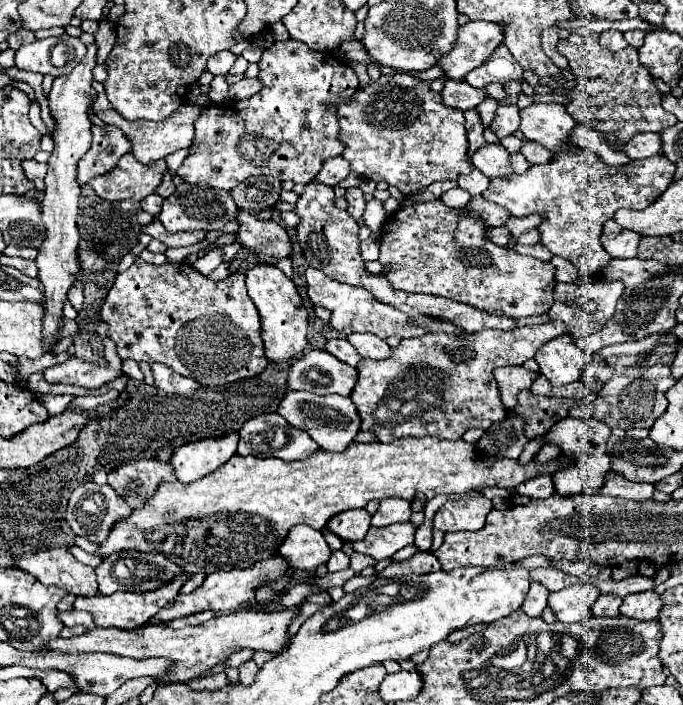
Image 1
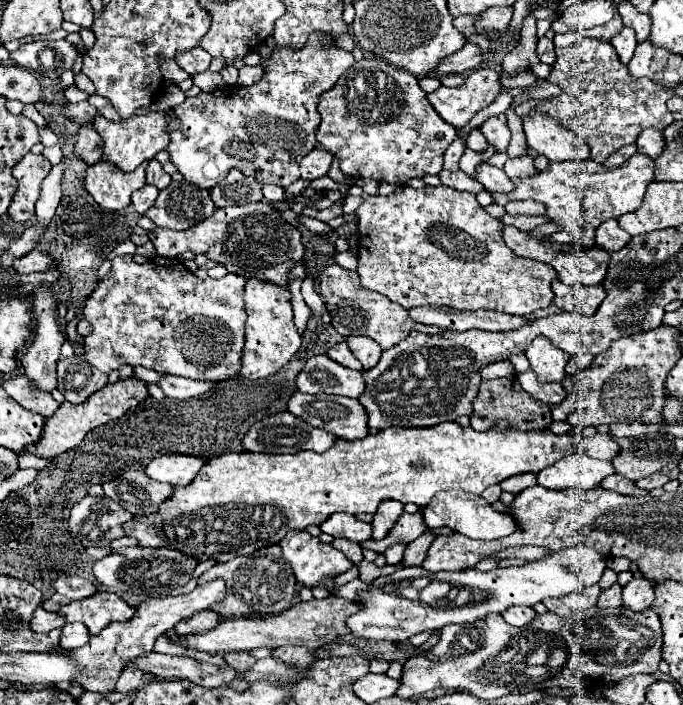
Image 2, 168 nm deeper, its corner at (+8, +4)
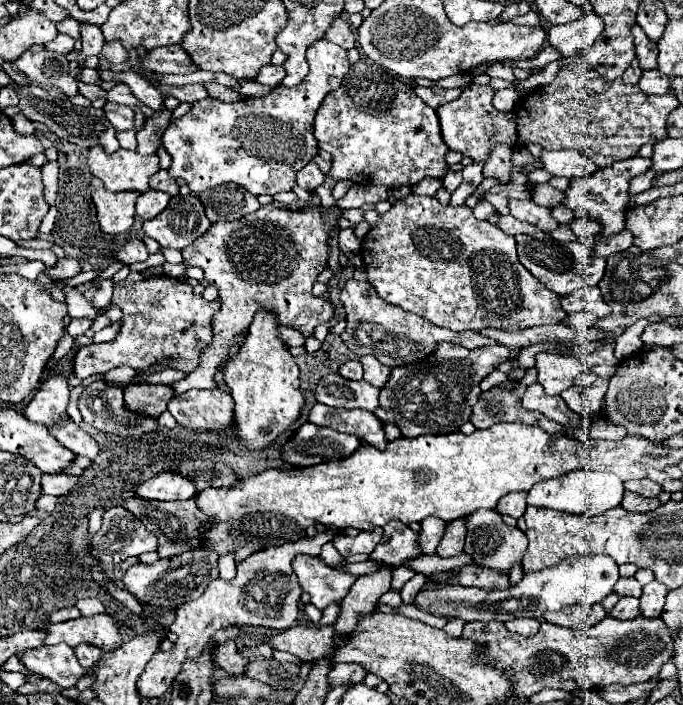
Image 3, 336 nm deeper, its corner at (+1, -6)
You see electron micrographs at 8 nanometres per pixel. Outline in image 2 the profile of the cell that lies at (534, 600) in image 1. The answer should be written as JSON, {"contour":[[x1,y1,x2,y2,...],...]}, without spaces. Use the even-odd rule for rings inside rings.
{"contour":[[512,606,502,612,502,618,512,626,524,626,536,618,536,610,530,606]]}

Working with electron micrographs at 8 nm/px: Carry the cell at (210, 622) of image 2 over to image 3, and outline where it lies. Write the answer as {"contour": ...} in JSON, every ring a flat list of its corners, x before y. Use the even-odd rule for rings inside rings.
{"contour":[[233,640,217,646,215,652,213,652,213,656,215,656,215,662,217,662,227,674,231,674,231,676,245,674,245,668,249,666,249,658,239,656]]}

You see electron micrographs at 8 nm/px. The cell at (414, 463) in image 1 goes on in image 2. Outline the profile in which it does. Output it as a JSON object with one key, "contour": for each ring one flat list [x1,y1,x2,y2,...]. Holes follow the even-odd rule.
{"contour":[[444,422,430,428,386,428,374,436,366,436,360,440,338,440,330,450,322,454,222,454,214,460,208,460,202,466,200,474,188,486,176,486,174,494,166,502,162,502,154,514,142,518,134,516,132,536,138,540,138,546,174,548,186,556,196,558,198,562,214,560,220,564,236,556,252,554,254,550,274,546,290,530,306,528,310,524,320,526,334,512,346,512,354,516,360,512,374,514,378,504,386,498,398,500,402,504,414,502,416,506,424,508,440,490,466,490,472,494,482,494,484,488,500,484,510,476,526,472,538,474,540,470,554,466,554,462,562,460,568,454,584,452,592,458,612,460,618,450,620,448,610,434,596,434,592,438,584,438,578,434,556,436,550,430,476,432,472,428,460,428,456,422]]}

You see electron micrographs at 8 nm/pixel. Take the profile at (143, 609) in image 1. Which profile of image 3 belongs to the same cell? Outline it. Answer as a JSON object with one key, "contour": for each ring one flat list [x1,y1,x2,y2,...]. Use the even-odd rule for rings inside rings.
{"contour":[[97,614,93,618,81,616,77,620,47,624,45,632,47,632,45,646,65,642,71,648,75,648,85,642,85,644,101,648,103,652,111,652,113,648,119,648,121,644,121,634,115,626,115,620,109,614]]}

